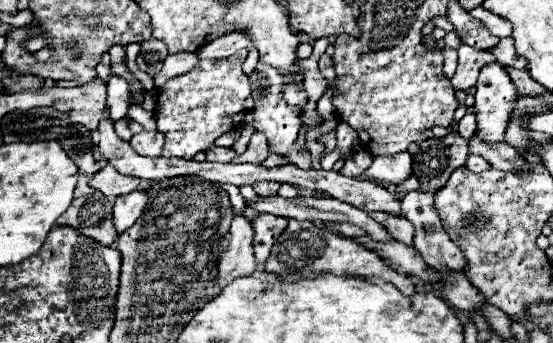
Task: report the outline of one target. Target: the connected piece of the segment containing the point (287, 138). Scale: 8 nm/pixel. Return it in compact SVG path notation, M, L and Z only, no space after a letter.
M258 62L256 70L252 74L248 74L250 78L250 88L252 88L252 100L254 100L254 110L252 110L252 118L254 118L254 128L258 132L262 132L268 138L270 144L270 152L286 156L290 160L290 164L300 166L300 168L312 168L310 164L310 154L302 152L300 148L296 148L296 136L300 130L300 112L296 108L292 108L290 104L284 102L284 90L290 82L294 82L298 88L302 86L302 78L298 74L282 74L278 72L274 66Z

